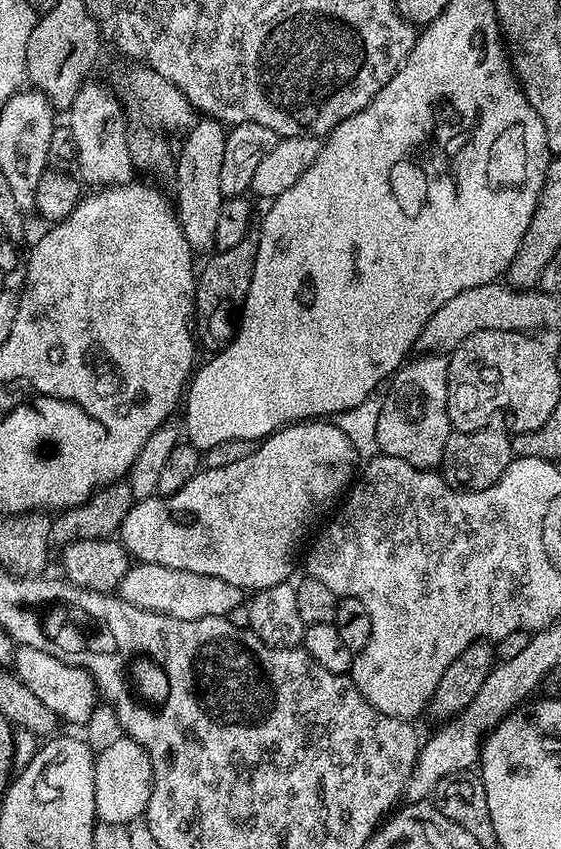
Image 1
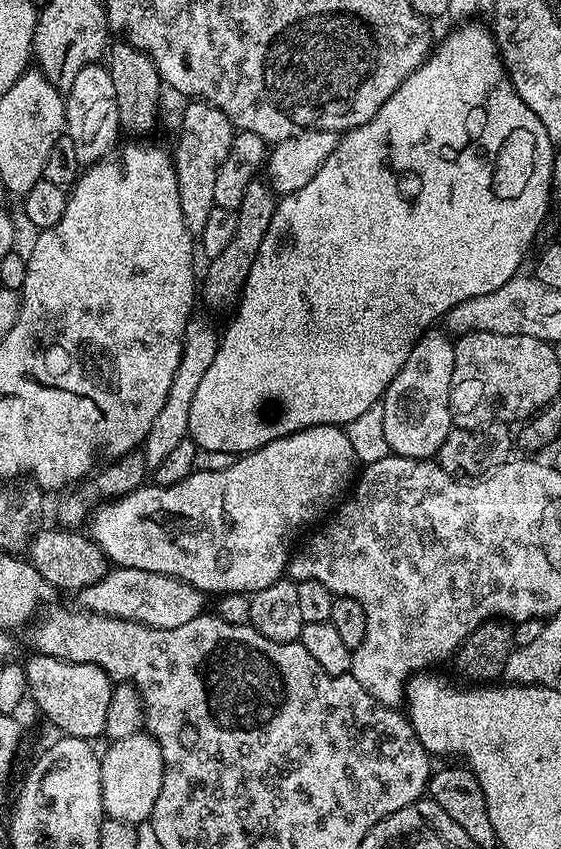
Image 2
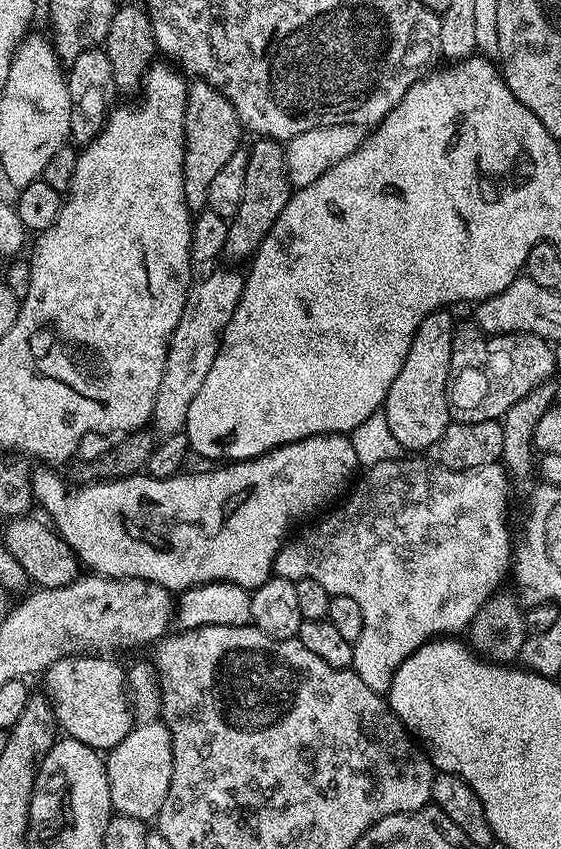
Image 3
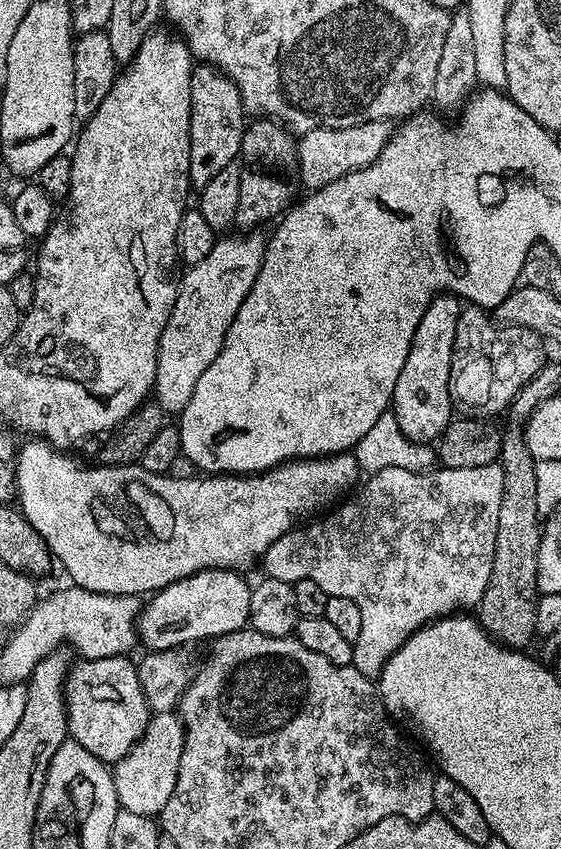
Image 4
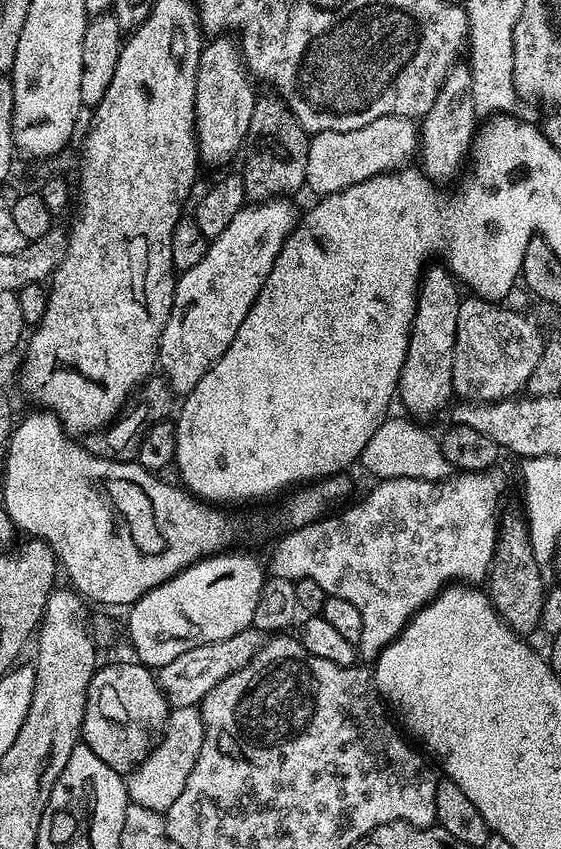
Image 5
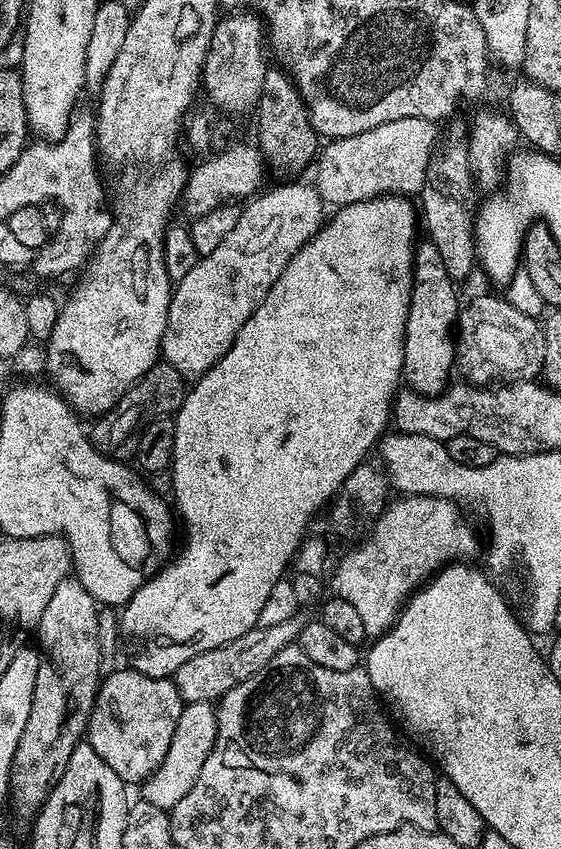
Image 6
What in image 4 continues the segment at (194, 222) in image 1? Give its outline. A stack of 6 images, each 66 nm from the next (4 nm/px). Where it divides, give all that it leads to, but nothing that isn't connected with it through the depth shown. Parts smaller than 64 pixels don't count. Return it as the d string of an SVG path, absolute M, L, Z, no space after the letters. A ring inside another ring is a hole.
M197 63L190 82L190 174L193 189L199 190L240 155L246 127L244 103L238 94L238 86L229 76L217 70L213 64Z

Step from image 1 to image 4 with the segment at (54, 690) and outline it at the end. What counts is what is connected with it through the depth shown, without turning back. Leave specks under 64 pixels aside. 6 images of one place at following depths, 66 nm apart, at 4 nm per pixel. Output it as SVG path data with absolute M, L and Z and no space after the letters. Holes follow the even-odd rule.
M127 655L98 658L97 660L81 659L73 663L66 685L68 706L68 734L94 758L109 766L116 765L136 745L140 733L150 719L149 704L144 699L143 686L139 680L139 670L135 663L128 661Z

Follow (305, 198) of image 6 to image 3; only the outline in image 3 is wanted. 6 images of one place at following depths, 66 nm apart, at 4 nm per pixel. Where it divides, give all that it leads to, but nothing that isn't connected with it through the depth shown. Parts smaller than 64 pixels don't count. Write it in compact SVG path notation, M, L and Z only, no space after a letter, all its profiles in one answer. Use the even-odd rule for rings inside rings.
M215 268L211 269L213 272L209 276L204 276L201 280L199 277L189 288L182 318L178 318L178 326L174 326L168 338L166 366L162 370L162 383L158 386L158 398L154 398L150 421L151 427L161 437L184 431L186 414L190 414L190 402L194 402L202 382L206 382L210 366L214 366L214 358L220 349L220 339L224 336L224 327L230 322L244 289L243 271Z

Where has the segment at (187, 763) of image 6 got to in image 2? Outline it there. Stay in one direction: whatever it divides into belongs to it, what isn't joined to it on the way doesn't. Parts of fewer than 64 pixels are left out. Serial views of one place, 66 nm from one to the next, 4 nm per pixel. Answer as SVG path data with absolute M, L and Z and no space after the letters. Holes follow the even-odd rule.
M141 730L134 734L130 734L126 738L118 738L117 740L111 741L107 745L108 749L103 749L100 757L100 769L102 770L102 806L104 807L104 815L110 820L121 820L130 825L142 824L152 819L152 811L154 810L154 802L158 802L158 790L162 790L162 774L164 773L164 763L162 762L162 750L158 746L158 742L155 738L148 735L147 731Z

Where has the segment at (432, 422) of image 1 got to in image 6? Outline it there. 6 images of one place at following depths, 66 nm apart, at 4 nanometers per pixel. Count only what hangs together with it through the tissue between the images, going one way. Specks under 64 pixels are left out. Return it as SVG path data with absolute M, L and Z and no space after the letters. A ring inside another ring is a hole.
M424 238L412 254L412 293L408 321L404 327L404 371L402 380L411 391L423 396L439 396L450 383L448 371L456 363L454 325L457 323L462 300L456 297L457 285L438 254L438 246Z

